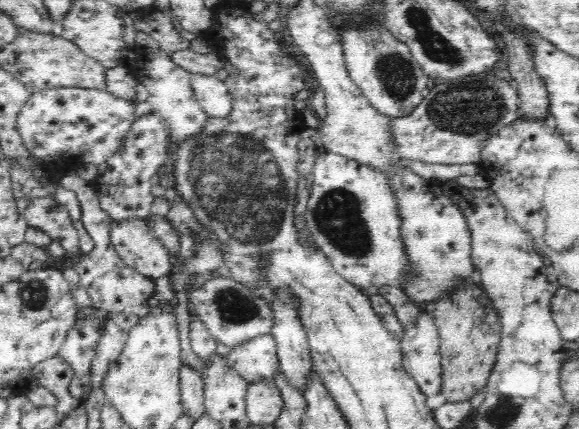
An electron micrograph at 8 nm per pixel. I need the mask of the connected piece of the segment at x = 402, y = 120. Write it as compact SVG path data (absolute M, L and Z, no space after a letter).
M492 72L466 76L435 85L410 115L391 118L391 122L388 123L396 146L395 155L402 160L415 159L424 163L442 163L442 165L480 164L481 150L486 147L486 141L494 133L512 125L518 119L516 103L518 103L518 98L512 83L502 77L496 77Z

